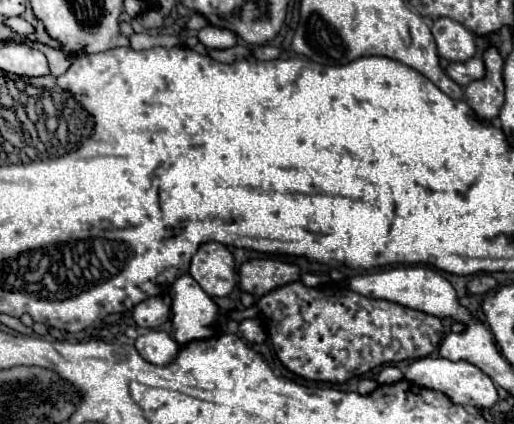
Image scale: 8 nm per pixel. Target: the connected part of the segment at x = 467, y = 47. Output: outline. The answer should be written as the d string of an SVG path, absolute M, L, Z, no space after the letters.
M437 18L431 26L431 32L437 42L439 56L447 62L463 62L475 56L477 48L473 42L473 34L451 18Z

